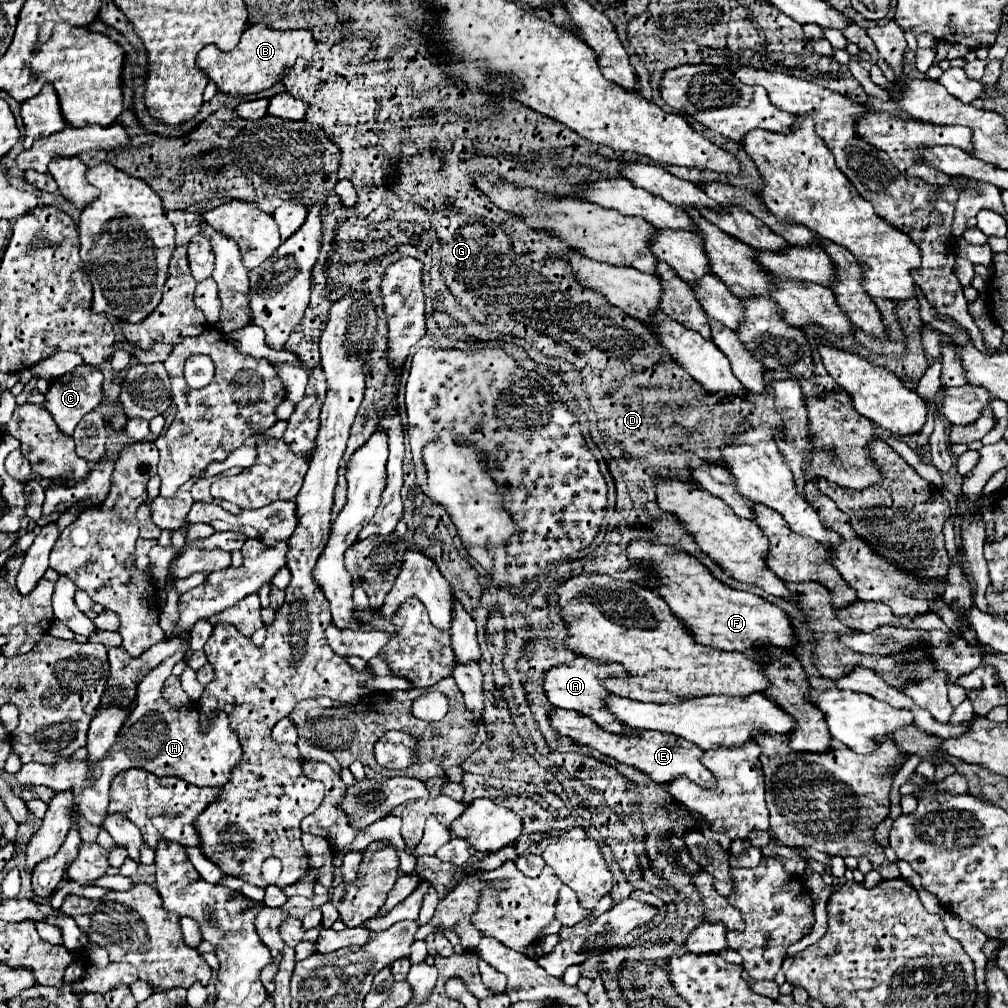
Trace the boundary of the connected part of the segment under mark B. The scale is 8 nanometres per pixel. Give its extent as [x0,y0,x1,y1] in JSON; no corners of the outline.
[197,25,315,97]

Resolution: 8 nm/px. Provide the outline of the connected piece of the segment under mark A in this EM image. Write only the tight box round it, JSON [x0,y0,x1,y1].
[543,657,629,733]

